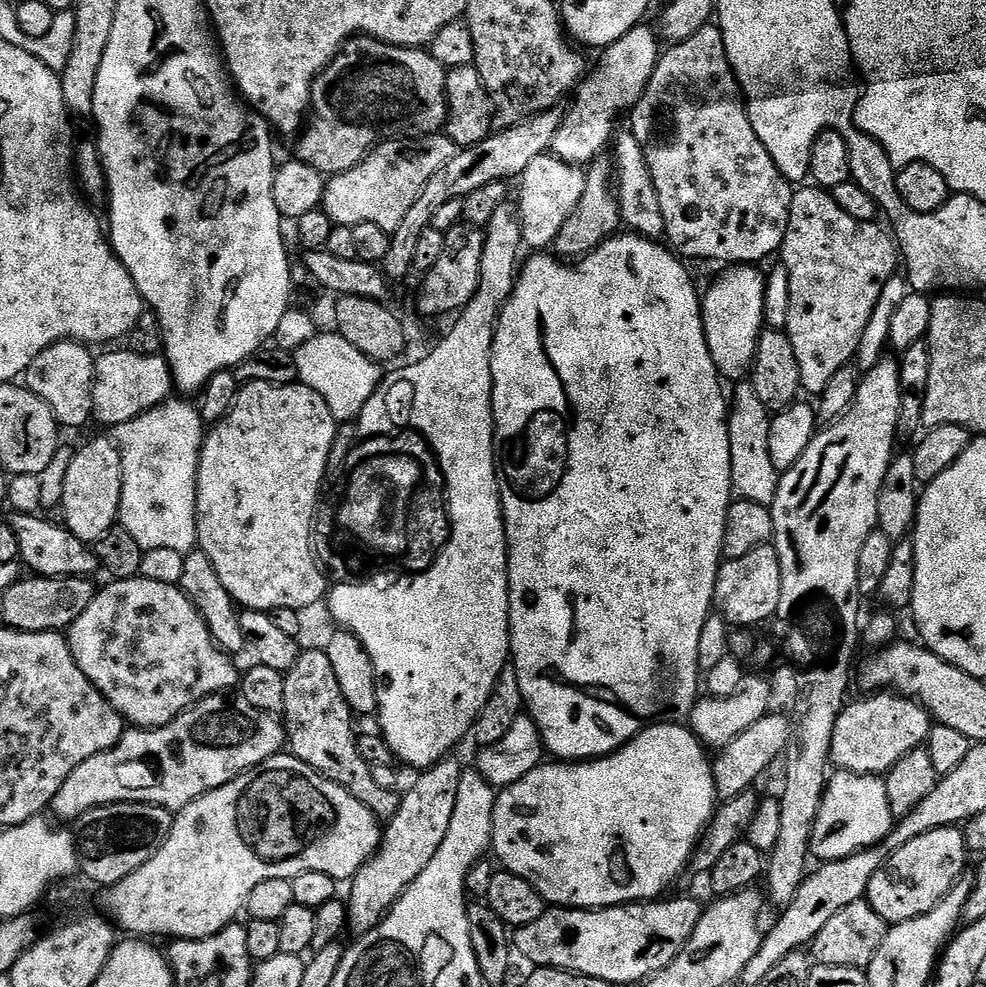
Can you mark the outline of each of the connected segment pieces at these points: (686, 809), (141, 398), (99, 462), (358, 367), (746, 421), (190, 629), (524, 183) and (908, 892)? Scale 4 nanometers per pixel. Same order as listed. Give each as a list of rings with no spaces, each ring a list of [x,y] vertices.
[[[665,722],[654,724],[637,734],[629,744],[624,744],[617,752],[609,756],[601,756],[594,760],[583,762],[549,762],[541,763],[539,768],[530,770],[518,782],[509,788],[499,789],[496,805],[492,807],[492,842],[491,851],[496,851],[500,859],[499,867],[506,872],[512,872],[518,878],[530,882],[534,890],[544,899],[545,905],[557,908],[616,908],[619,904],[633,902],[651,902],[663,897],[664,892],[676,880],[676,875],[690,861],[702,839],[702,833],[708,827],[718,807],[716,785],[712,782],[713,761],[704,757],[705,745],[695,736],[690,727],[680,722]]]
[[[108,352],[95,357],[96,373],[92,383],[92,420],[115,426],[130,422],[173,395],[174,385],[168,361],[163,355],[143,356],[140,352]]]
[[[96,436],[89,444],[78,447],[72,453],[70,468],[66,470],[66,486],[62,486],[60,506],[65,510],[69,532],[84,544],[95,545],[107,532],[113,531],[120,515],[122,498],[122,462],[115,439]]]
[[[337,332],[317,333],[310,341],[300,346],[292,357],[297,379],[322,397],[332,416],[342,424],[346,420],[355,421],[384,377],[381,365],[366,358]]]
[[[751,383],[735,385],[736,393],[730,396],[728,417],[728,441],[730,442],[730,462],[732,463],[732,491],[741,500],[755,504],[771,505],[776,497],[778,470],[770,462],[768,453],[768,426],[770,410],[758,398]]]
[[[139,574],[129,580],[112,580],[97,591],[90,606],[86,606],[86,610],[82,610],[66,629],[74,662],[78,662],[82,674],[90,678],[92,685],[129,725],[138,728],[166,726],[205,696],[227,693],[227,688],[235,689],[242,679],[241,673],[236,673],[235,662],[216,645],[201,609],[193,603],[187,591],[180,590],[177,585],[154,582]]]
[[[543,154],[534,158],[530,166],[518,178],[520,184],[520,204],[518,215],[520,217],[520,238],[532,250],[544,250],[553,243],[562,226],[570,218],[572,211],[584,193],[585,173],[579,167],[567,164],[556,159],[551,154]]]
[[[946,827],[930,830],[906,842],[892,853],[884,865],[870,878],[866,903],[868,903],[884,923],[891,926],[918,918],[957,887],[964,863],[970,859],[968,847],[964,845],[964,833],[959,827]]]

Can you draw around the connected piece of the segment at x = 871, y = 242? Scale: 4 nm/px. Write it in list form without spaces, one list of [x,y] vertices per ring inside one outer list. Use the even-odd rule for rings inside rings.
[[[819,187],[804,188],[801,192],[793,191],[788,201],[788,225],[784,227],[784,243],[780,245],[778,253],[779,259],[782,261],[782,267],[788,272],[788,289],[790,290],[790,310],[788,311],[788,323],[786,325],[786,335],[788,341],[792,343],[792,349],[796,355],[796,361],[800,367],[800,386],[806,393],[813,392],[819,394],[823,392],[828,381],[845,367],[844,364],[848,359],[852,360],[857,355],[857,348],[860,342],[860,336],[866,328],[873,323],[872,311],[876,308],[876,303],[880,300],[880,287],[883,286],[884,280],[888,280],[892,276],[892,271],[898,266],[898,249],[894,243],[893,237],[889,235],[883,228],[879,228],[879,223],[865,222],[855,220],[849,213],[837,204],[827,191],[821,190]]]

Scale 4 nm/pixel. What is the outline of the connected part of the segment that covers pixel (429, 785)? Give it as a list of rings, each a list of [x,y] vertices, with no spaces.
[[[442,759],[417,775],[420,777],[413,782],[408,793],[405,791],[401,795],[398,810],[387,821],[380,837],[380,849],[352,877],[352,889],[348,892],[348,898],[346,897],[347,927],[353,928],[356,934],[371,932],[392,909],[396,899],[416,881],[418,874],[422,874],[422,870],[430,866],[430,858],[438,854],[438,846],[442,846],[442,838],[446,838],[446,830],[450,830],[450,818],[454,818],[454,802],[458,802],[458,786],[462,775],[459,762],[452,759]]]

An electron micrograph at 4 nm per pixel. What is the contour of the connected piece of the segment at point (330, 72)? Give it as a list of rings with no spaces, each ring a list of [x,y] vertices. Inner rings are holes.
[[[363,34],[353,36],[351,40],[344,43],[343,48],[336,53],[336,57],[321,70],[319,76],[312,83],[310,115],[307,117],[306,127],[299,133],[298,141],[300,140],[300,145],[297,146],[295,155],[303,164],[308,164],[311,168],[318,170],[322,174],[335,174],[358,166],[358,162],[362,162],[365,156],[381,140],[423,138],[439,133],[448,122],[448,95],[446,94],[446,86],[444,85],[445,75],[446,69],[433,58],[431,51],[425,50],[424,48],[399,48],[393,44],[383,44],[381,40],[374,40],[372,37]]]

